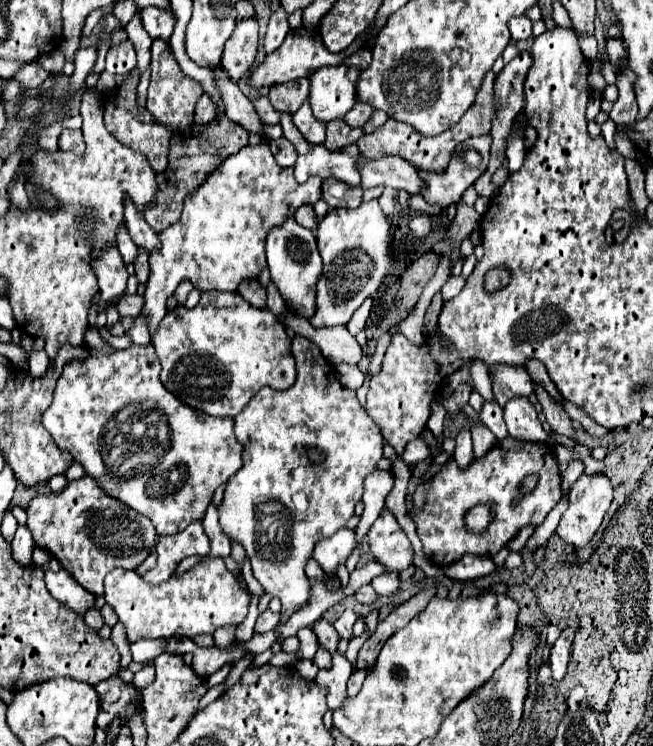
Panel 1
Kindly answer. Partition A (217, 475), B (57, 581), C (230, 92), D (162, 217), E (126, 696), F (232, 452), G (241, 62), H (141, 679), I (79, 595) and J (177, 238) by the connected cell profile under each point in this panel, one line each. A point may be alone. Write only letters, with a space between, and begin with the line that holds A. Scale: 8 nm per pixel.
A F
B I
C
D
E
G
H
J

